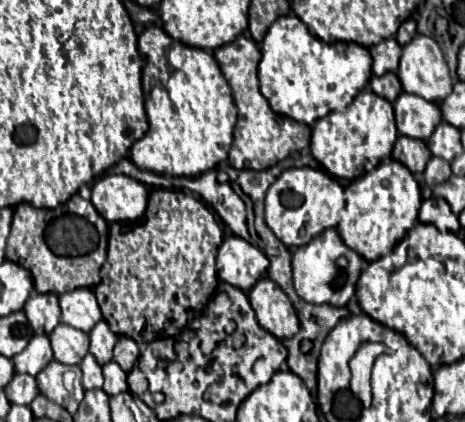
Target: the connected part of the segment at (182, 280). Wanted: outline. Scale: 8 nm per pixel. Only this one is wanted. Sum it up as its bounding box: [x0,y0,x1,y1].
[92,190,222,342]

